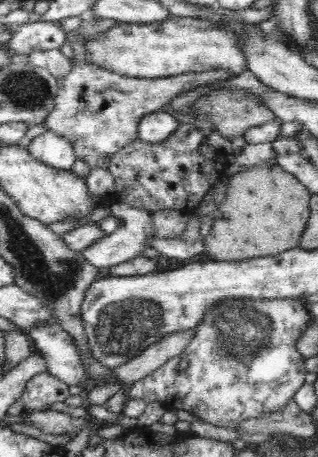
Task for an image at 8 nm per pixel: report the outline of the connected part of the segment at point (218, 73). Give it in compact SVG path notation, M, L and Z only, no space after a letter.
M74 58L71 63L72 70L70 70L68 76L64 76L64 78L60 78L57 81L54 110L47 117L44 125L46 125L48 131L54 131L57 135L66 138L73 146L77 158L83 160L90 168L109 168L111 157L116 152L120 152L131 140L138 139L138 124L140 124L142 116L152 114L152 112L163 111L163 107L170 104L172 98L180 96L186 90L194 90L194 88L206 86L206 84L214 81L223 81L234 75L220 68L220 70L212 70L200 74L186 73L155 79L136 78L125 77L88 62L80 63Z

